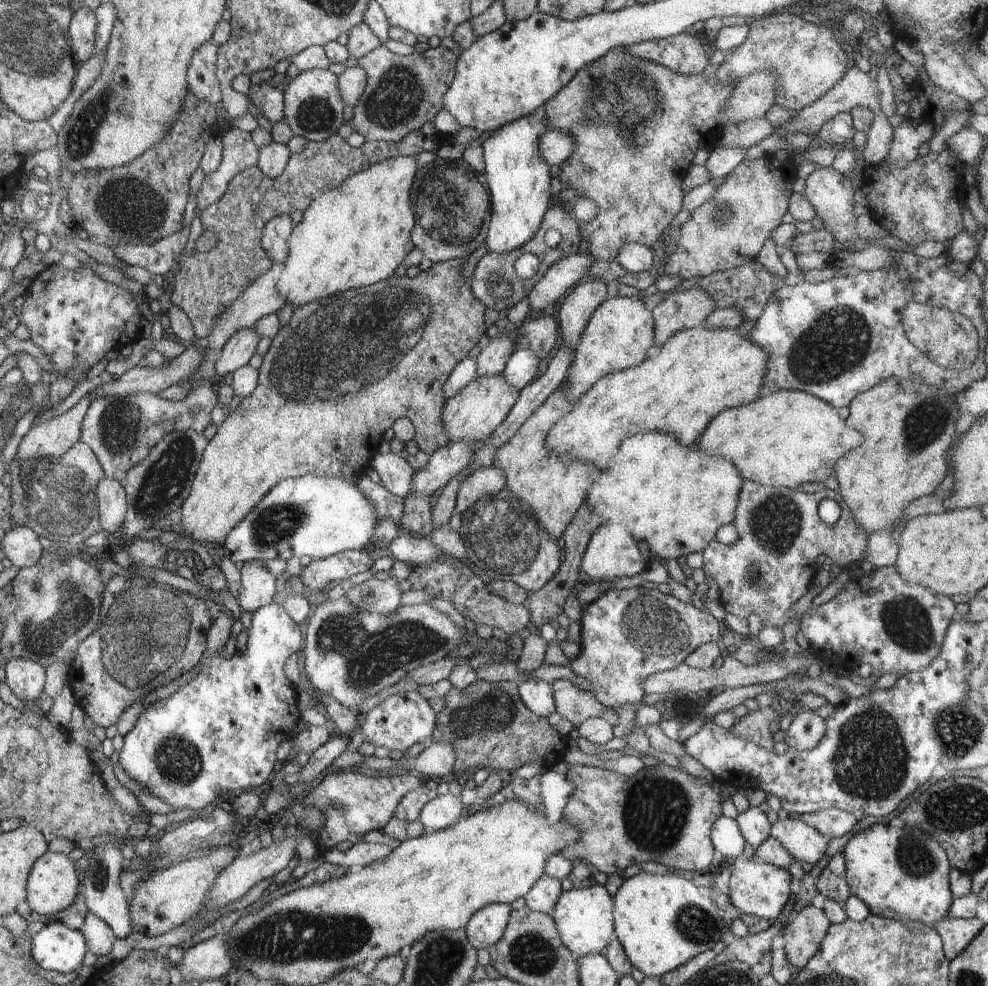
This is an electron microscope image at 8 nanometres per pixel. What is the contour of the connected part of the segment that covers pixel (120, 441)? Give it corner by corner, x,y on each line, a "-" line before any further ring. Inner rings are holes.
207,387
190,389
190,394
179,402
160,398
156,393
130,394
124,398
112,396
96,398
90,404
80,441
89,445
97,454
105,478
124,482
128,473
142,463
142,460
145,460
153,448
166,435
170,435
170,432
192,430
202,433
202,430
210,424
210,412
214,410
216,402
219,402
216,392
-
196,407
199,410
193,412

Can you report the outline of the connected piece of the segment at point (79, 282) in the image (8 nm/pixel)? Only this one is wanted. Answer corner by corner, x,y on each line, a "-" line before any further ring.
60,263
47,266
32,279
24,297
25,302
17,312
19,322
30,332
31,342
42,348
42,352
54,360
54,366
58,366
58,370
74,382
82,383
92,366
100,363
111,351
119,351
128,344
134,345
142,338
140,320
144,314
139,306
146,302
144,296
106,282
83,263
76,270
67,270

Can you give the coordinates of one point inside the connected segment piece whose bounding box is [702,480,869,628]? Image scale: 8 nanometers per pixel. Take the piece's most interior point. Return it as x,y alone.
780,535

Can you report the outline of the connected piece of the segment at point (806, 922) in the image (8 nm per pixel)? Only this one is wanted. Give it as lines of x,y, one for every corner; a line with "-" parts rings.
813,905
798,913
782,931
786,941
783,950
788,962
799,970
804,968
820,950
822,940
830,926
824,912

